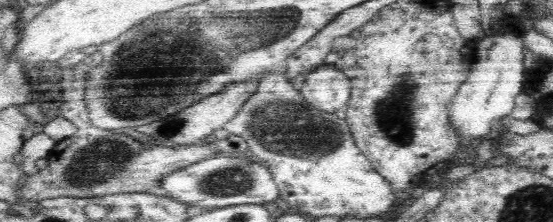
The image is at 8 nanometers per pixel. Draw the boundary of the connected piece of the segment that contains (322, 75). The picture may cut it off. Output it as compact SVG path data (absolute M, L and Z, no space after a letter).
M323 65L307 75L307 81L300 92L313 107L335 111L344 109L349 103L351 89L351 79L345 72L339 71L333 65Z

